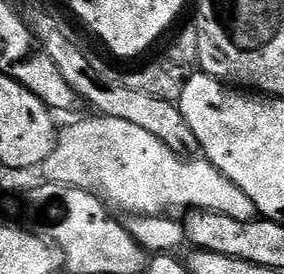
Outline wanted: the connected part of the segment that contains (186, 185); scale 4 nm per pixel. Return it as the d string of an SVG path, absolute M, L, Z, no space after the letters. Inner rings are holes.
M91 117L95 118L83 118L80 122L73 123L64 134L62 131L58 135L53 152L41 167L48 183L78 186L81 190L98 192L108 207L116 211L124 210L124 215L127 216L163 216L168 212L175 212L171 210L186 212L193 209L212 210L242 222L256 221L257 211L253 200L249 200L249 196L245 196L245 192L241 192L241 188L237 188L237 184L233 184L233 180L225 177L212 162L206 160L187 162L191 160L184 160L172 154L164 142L157 140L157 136L145 132L145 128L137 128L137 124L129 124L129 120Z

